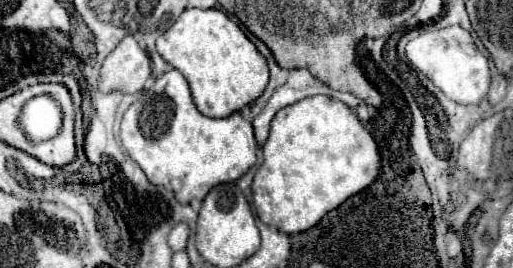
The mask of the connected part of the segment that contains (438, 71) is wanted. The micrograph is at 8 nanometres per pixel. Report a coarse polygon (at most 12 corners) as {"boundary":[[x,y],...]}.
{"boundary":[[462,27],[406,43],[408,61],[448,99],[480,103],[488,59]]}

